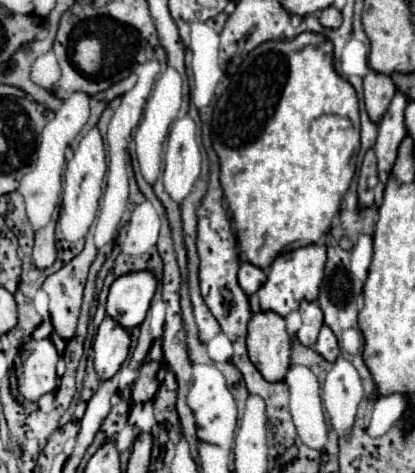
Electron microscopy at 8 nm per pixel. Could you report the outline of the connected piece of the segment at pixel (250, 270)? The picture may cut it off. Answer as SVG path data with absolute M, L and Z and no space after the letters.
M242 261L240 271L238 271L238 281L240 281L240 287L244 289L244 293L252 295L260 289L262 281L266 281L266 273L264 273L264 269L260 269L248 261Z

